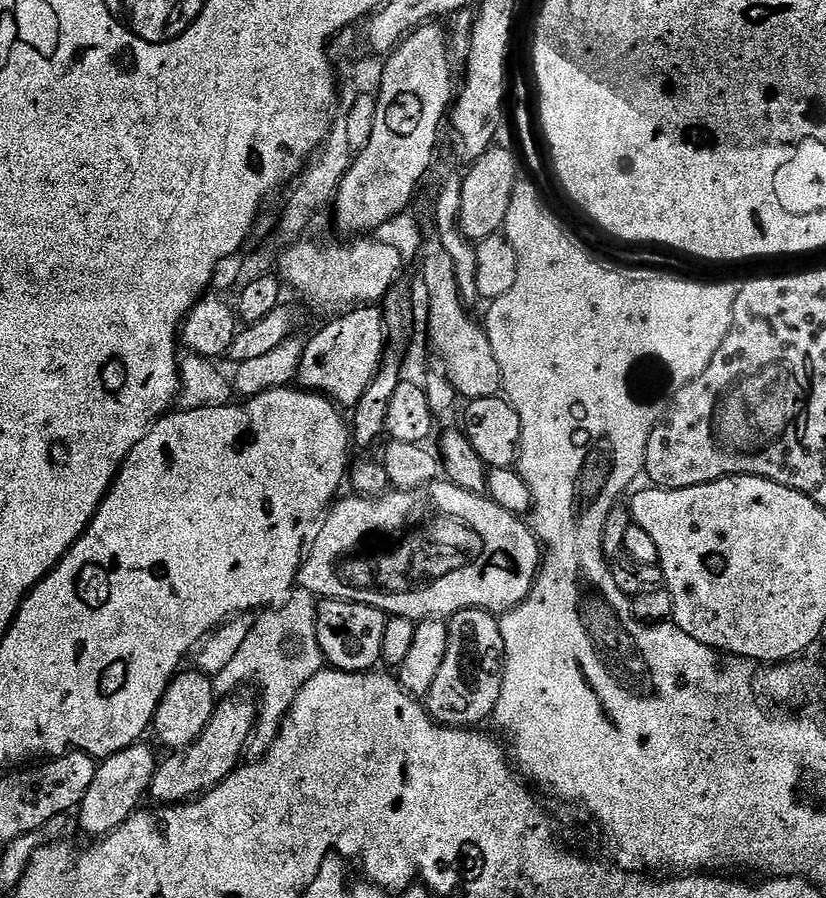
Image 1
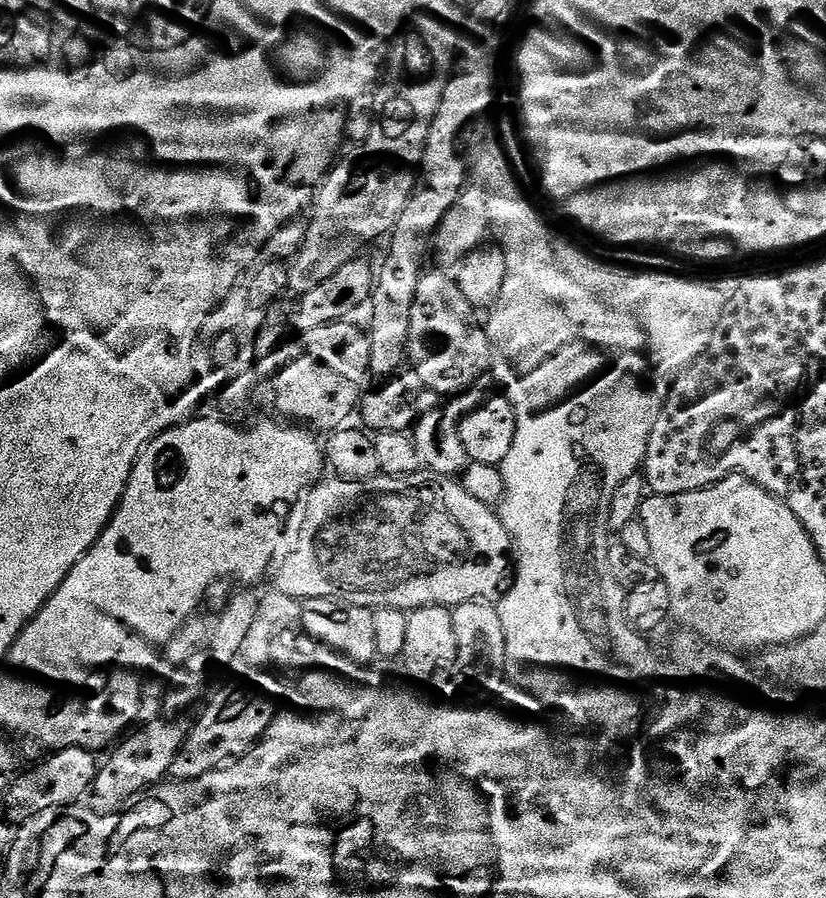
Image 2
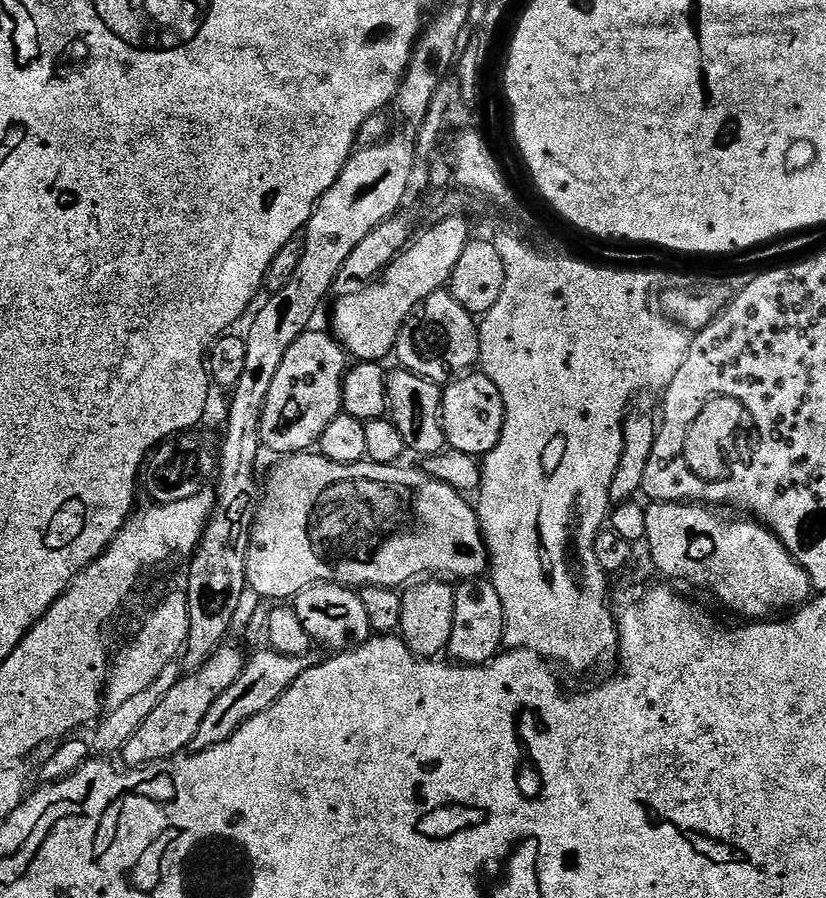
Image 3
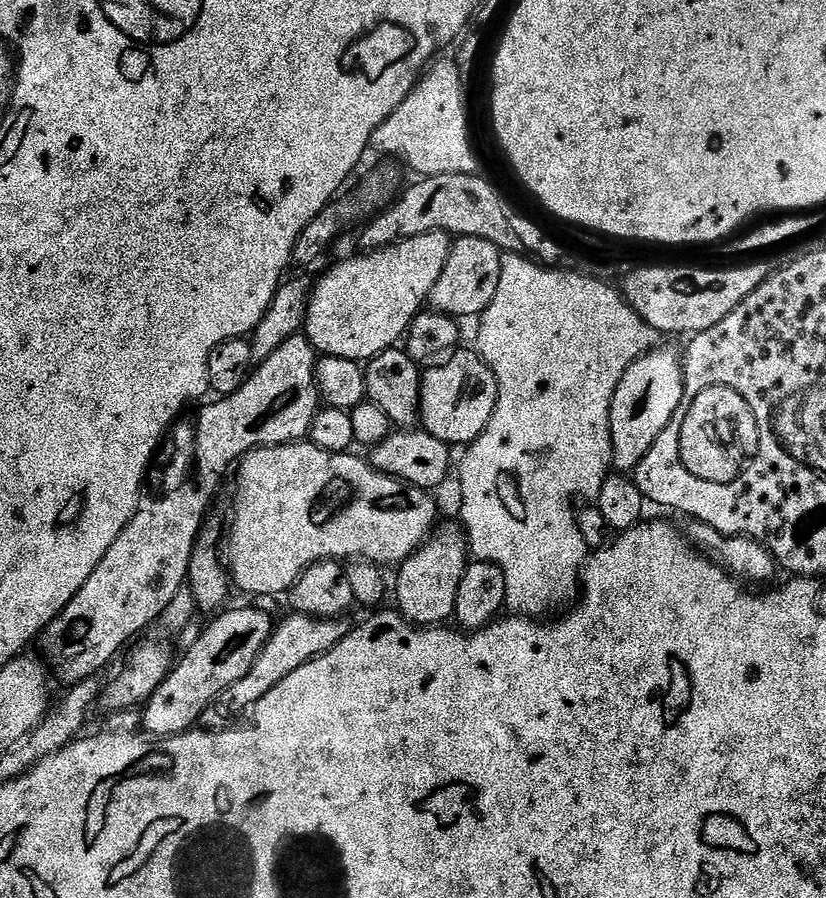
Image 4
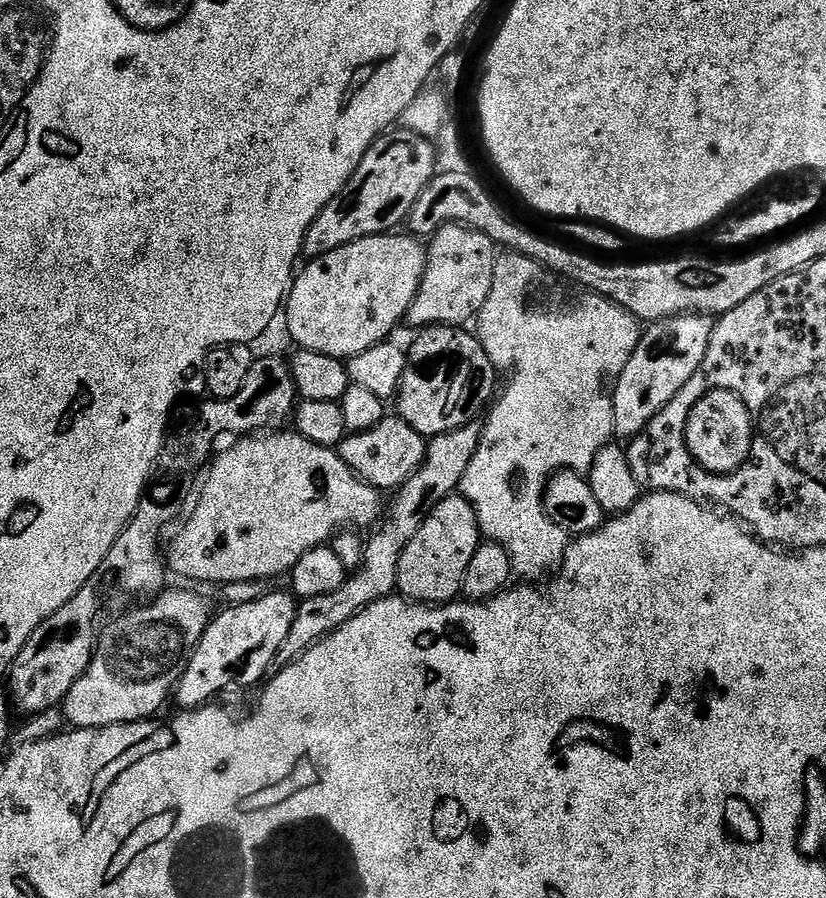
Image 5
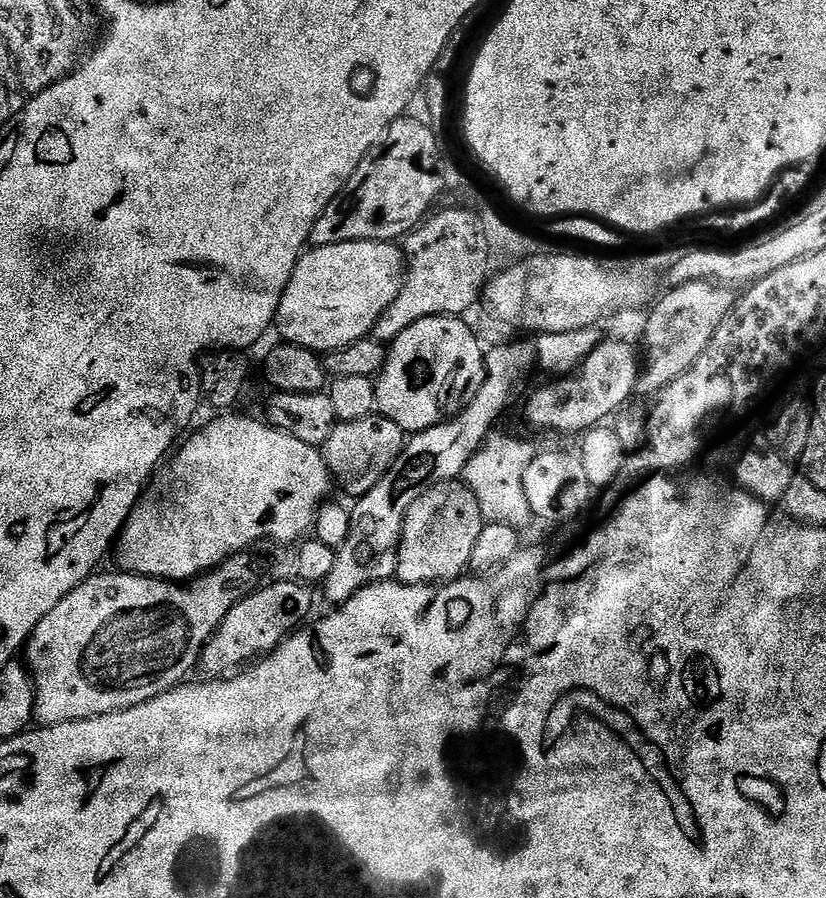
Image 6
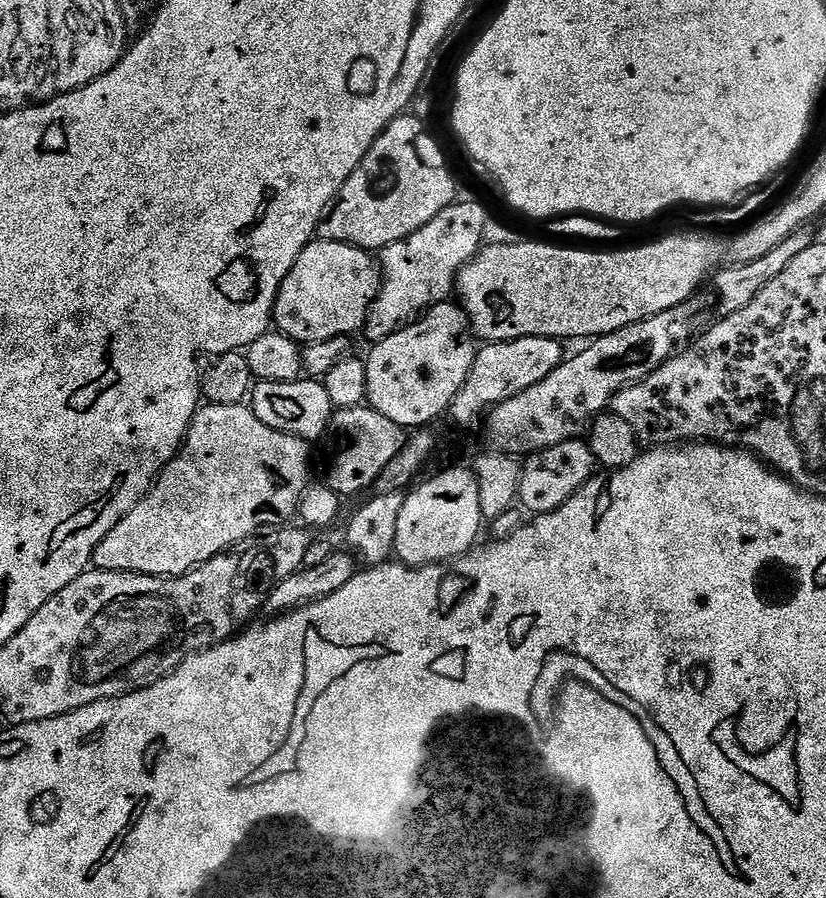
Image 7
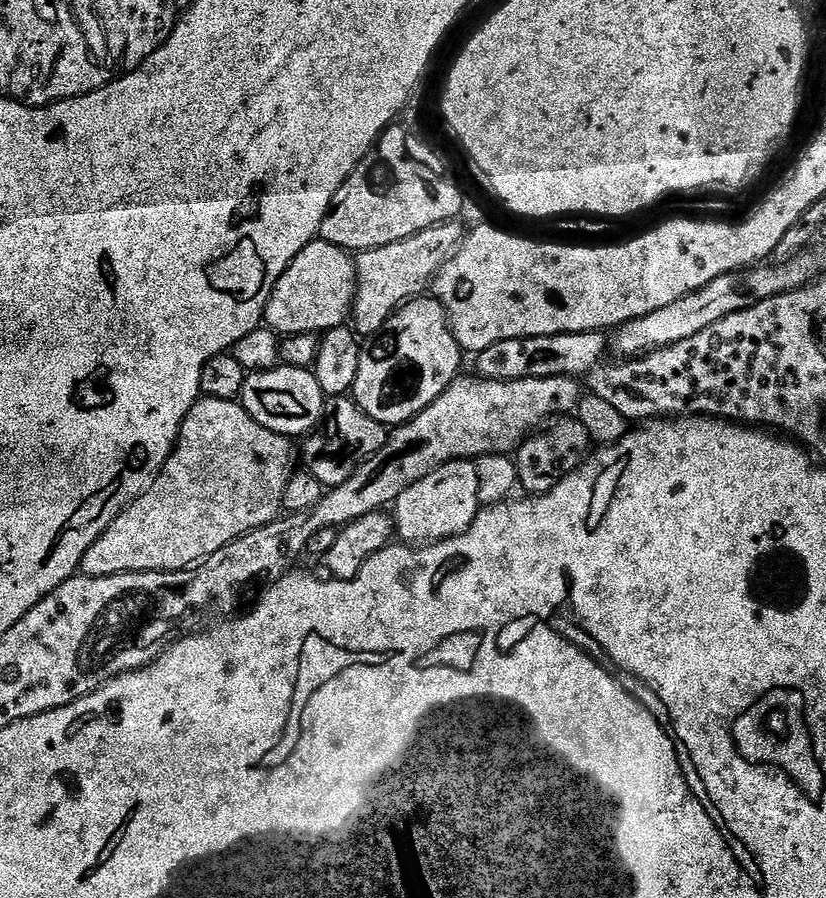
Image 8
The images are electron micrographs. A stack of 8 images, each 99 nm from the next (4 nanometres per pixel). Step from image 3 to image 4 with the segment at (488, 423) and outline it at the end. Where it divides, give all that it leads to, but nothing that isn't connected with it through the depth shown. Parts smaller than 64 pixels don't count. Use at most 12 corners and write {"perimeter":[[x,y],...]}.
{"perimeter":[[457,350],[420,378],[422,428],[472,444],[498,402],[479,351]]}

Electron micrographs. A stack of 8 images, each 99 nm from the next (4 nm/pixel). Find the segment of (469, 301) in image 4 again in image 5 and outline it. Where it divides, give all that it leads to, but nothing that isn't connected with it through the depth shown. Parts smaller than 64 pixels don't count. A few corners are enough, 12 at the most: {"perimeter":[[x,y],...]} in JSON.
{"perimeter":[[444,224],[406,315],[464,326],[494,286],[497,245]]}

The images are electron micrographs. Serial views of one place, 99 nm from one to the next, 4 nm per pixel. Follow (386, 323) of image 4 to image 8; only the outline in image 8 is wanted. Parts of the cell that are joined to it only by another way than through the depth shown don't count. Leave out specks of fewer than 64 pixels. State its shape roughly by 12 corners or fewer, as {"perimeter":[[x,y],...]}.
{"perimeter":[[311,240],[278,278],[263,323],[281,337],[345,327],[355,259]]}

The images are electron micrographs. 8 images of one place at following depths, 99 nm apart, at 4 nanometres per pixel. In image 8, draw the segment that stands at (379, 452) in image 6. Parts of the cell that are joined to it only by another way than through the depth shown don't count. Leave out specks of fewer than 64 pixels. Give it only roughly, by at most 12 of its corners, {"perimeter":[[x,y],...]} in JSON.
{"perimeter":[[329,396],[303,471],[337,488],[388,441],[348,396]]}

